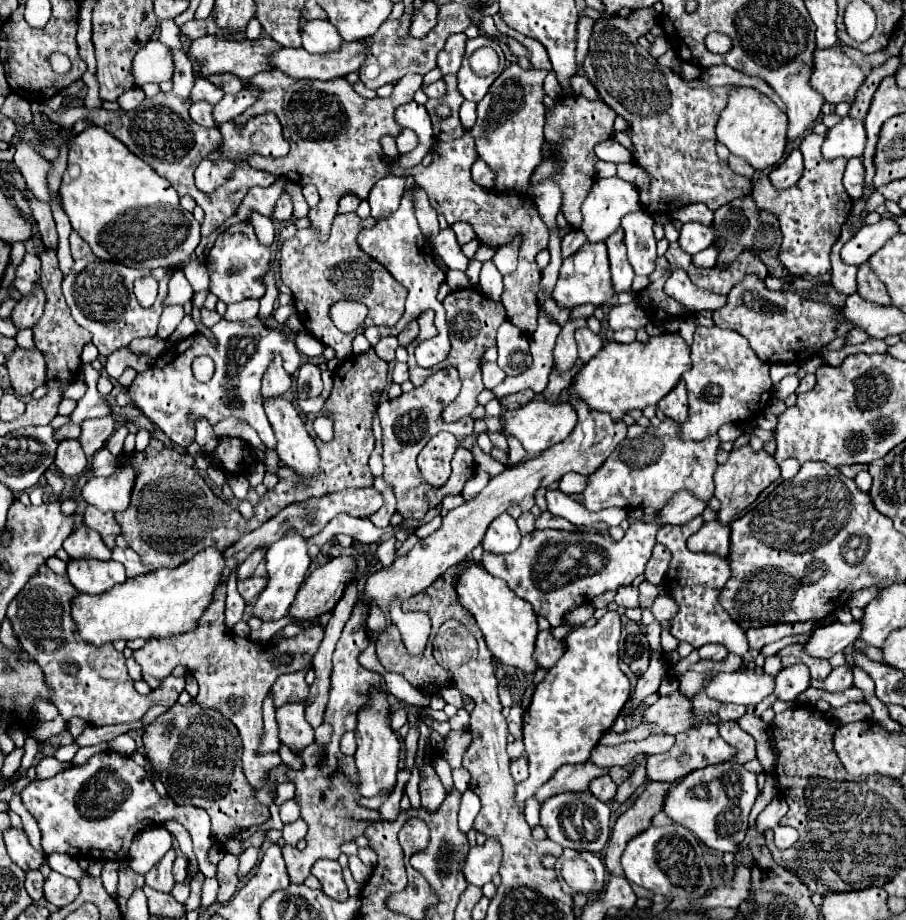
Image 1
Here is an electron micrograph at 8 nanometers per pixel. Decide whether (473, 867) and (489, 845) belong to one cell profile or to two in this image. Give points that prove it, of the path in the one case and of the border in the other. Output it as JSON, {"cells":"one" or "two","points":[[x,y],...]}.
{"cells":"one","points":[[481,856]]}

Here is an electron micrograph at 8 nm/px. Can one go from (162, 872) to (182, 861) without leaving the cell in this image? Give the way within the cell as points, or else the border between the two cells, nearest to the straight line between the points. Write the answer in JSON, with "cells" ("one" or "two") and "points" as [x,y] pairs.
{"cells":"two","points":[[177,883],[173,875],[173,863],[174,860],[177,858],[178,853]]}

